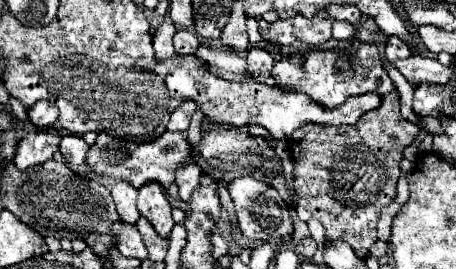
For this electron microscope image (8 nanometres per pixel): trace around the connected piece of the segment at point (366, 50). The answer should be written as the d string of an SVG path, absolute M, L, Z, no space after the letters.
M359 44L359 52L355 52L355 56L351 56L351 64L355 64L355 72L335 72L335 48L327 48L327 50L315 50L315 52L307 52L307 56L299 56L299 52L295 52L293 56L279 60L273 68L273 78L279 86L293 86L295 92L305 92L307 96L311 96L313 100L317 100L319 104L327 106L327 108L335 108L339 104L343 104L349 96L355 94L365 94L365 92L373 92L379 90L383 94L387 92L397 92L395 84L391 82L391 78L387 76L381 58L379 58L379 50L375 44Z

